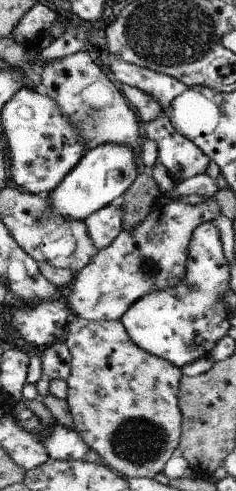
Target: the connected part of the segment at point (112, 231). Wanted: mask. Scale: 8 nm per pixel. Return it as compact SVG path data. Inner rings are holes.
M121 200L109 203L84 220L87 232L99 251L107 248L122 231L124 212L121 204Z

